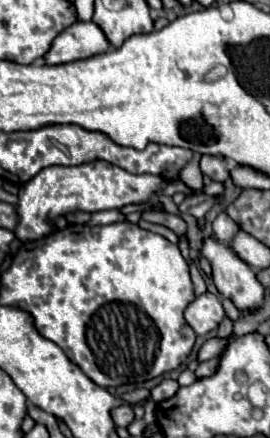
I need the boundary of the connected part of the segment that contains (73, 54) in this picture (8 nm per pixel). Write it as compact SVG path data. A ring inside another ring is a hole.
M75 22L69 28L65 28L47 50L45 64L57 66L67 64L75 60L85 60L95 54L103 54L111 50L111 44L107 42L103 30L95 22Z

